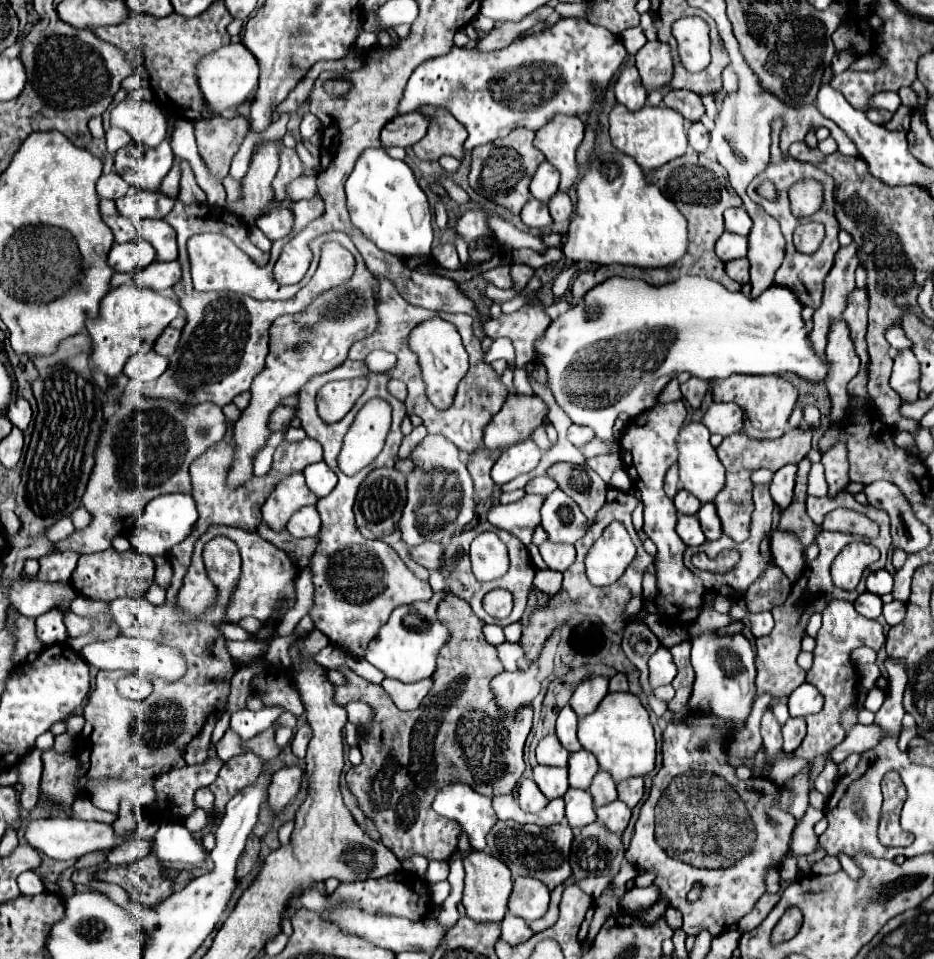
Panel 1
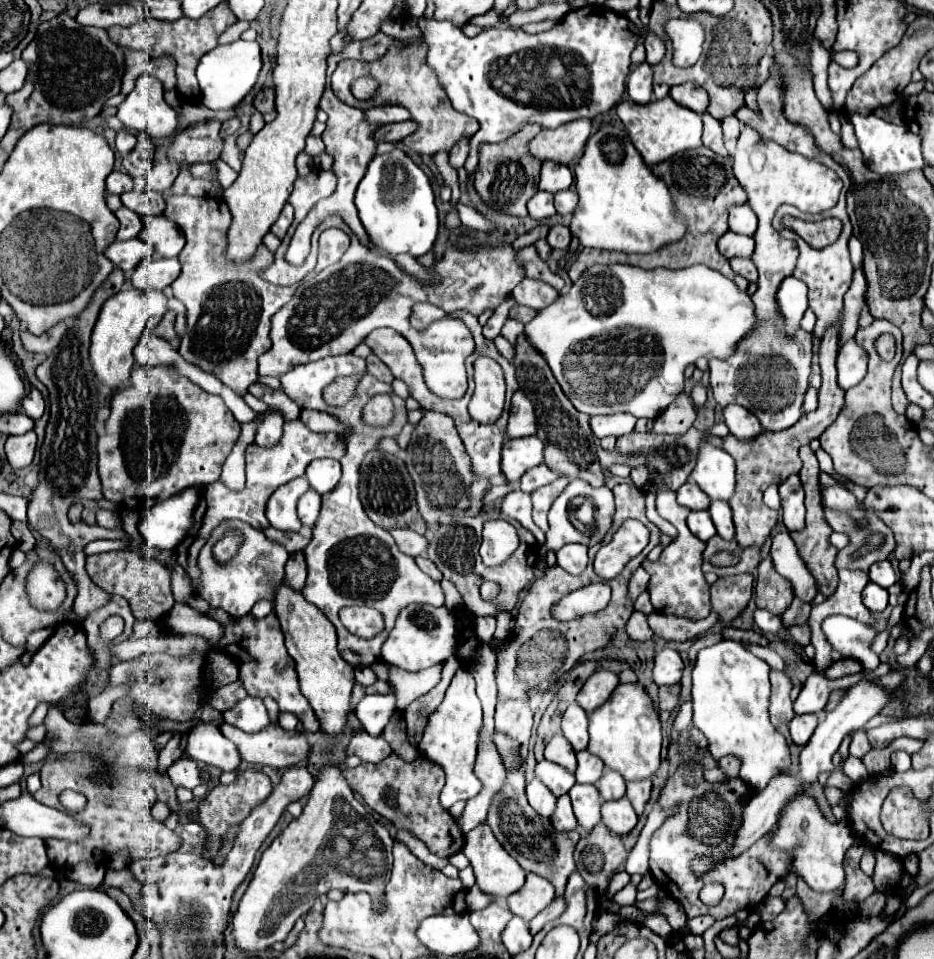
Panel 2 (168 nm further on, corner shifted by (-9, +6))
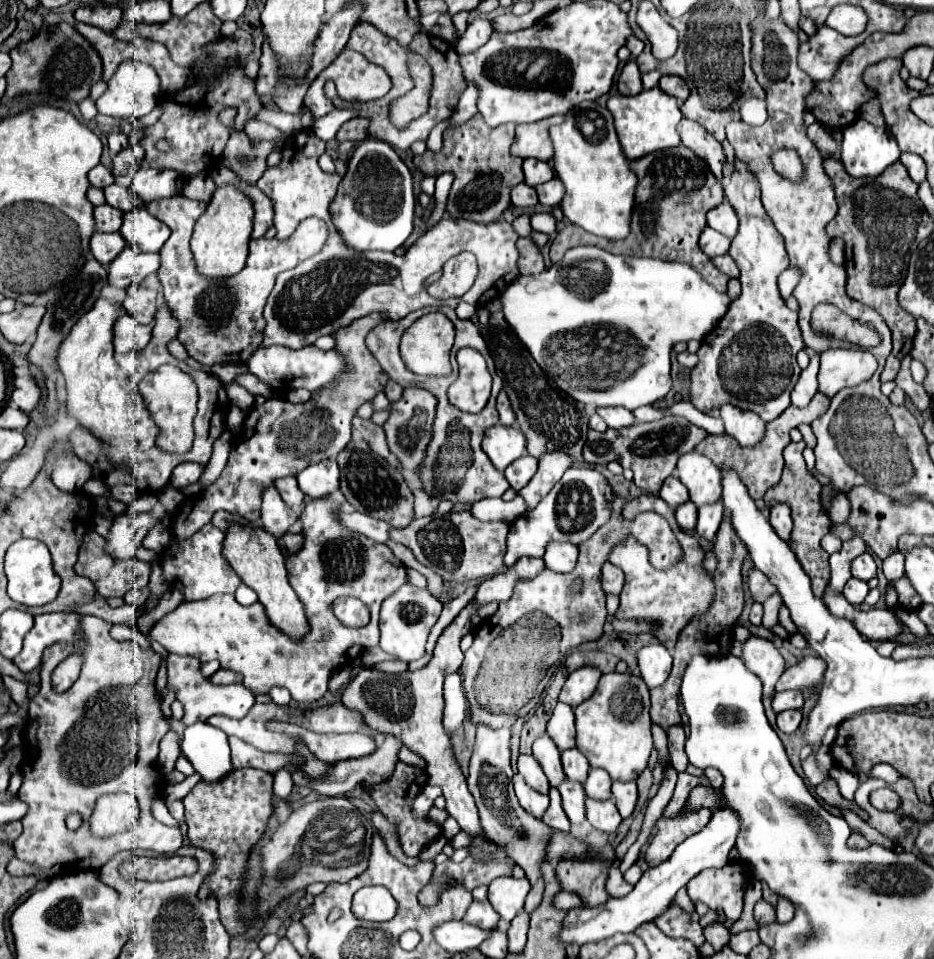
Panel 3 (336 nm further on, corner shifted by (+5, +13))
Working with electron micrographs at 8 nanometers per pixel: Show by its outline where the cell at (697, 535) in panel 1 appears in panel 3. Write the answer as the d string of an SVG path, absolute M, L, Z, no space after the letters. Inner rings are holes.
M693 502L681 504L675 512L675 518L677 518L677 524L681 526L681 530L693 532L695 524L697 524L697 506Z

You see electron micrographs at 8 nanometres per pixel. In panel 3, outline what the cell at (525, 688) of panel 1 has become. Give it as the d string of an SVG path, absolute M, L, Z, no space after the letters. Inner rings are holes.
M477 728L477 740L473 746L473 756L469 764L469 792L475 798L475 804L479 808L479 818L481 818L481 828L485 834L505 846L505 852L525 870L529 882L531 882L531 892L527 894L525 900L525 912L531 914L543 900L543 878L539 872L539 862L545 858L545 846L549 842L551 828L543 824L541 820L533 818L525 810L521 810L517 796L513 792L513 770L509 762L509 728L501 730L491 730L491 728Z

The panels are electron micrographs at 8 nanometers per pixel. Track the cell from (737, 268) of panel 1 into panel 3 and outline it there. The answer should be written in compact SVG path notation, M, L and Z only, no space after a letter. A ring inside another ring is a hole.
M723 254L723 256L717 256L713 258L713 264L717 266L717 270L721 270L725 276L729 278L739 278L739 268L735 266L733 258L729 254Z

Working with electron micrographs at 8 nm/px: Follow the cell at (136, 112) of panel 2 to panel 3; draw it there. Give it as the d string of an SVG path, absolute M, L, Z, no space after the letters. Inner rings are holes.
M129 60L117 68L111 82L107 84L107 90L97 98L95 106L97 106L99 114L107 114L107 116L115 116L115 118L129 118L129 116L141 118L157 106L157 92L159 92L157 72L143 62Z

